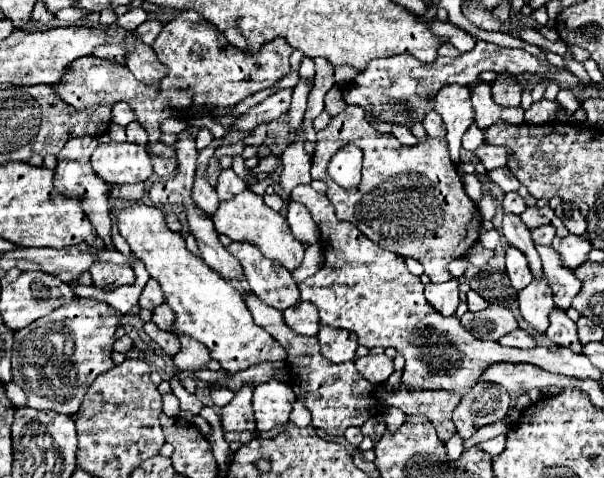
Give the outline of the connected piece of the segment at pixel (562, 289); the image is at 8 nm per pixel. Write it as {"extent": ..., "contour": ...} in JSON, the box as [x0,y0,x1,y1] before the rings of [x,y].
{"extent":[536,244,580,310],"contour":[[[538,244],[536,250],[544,262],[544,276],[554,294],[554,304],[560,310],[568,310],[572,306],[572,298],[580,292],[580,280],[574,276],[572,270],[560,266],[560,260],[554,248]]]}

